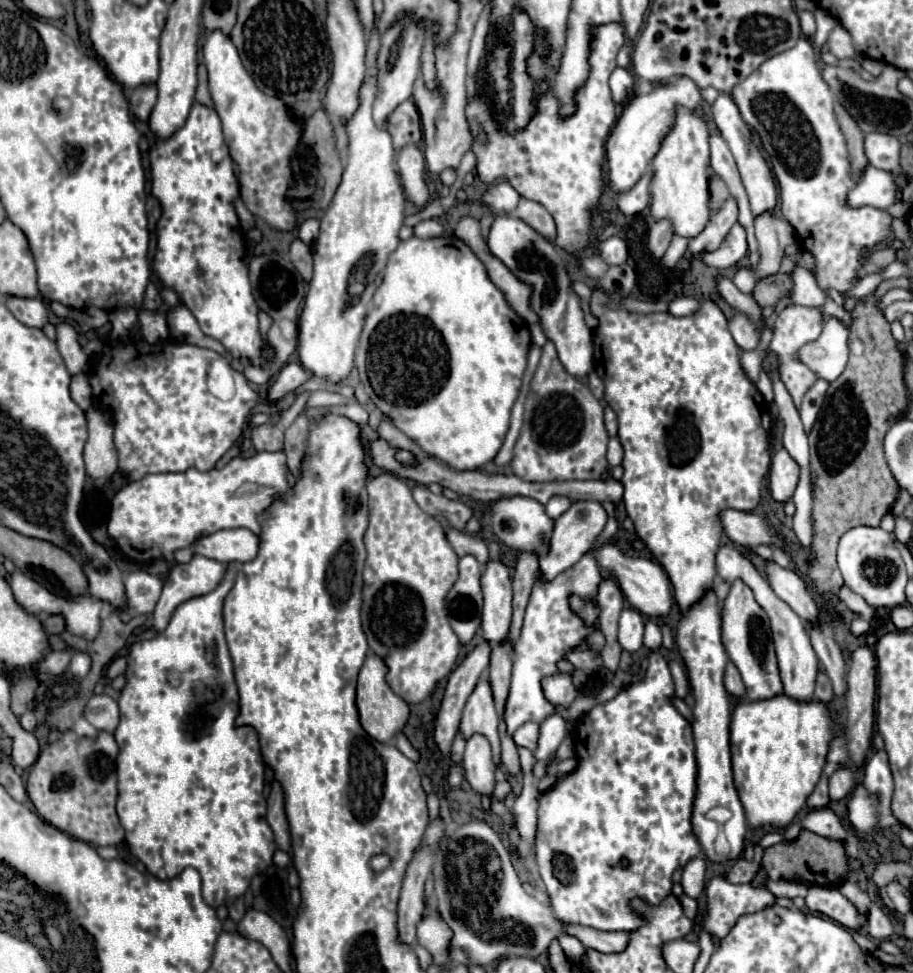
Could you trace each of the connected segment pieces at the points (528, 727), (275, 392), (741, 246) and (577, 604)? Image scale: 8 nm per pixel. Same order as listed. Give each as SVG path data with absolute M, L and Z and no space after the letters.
M525 723L521 725L515 733L513 739L519 747L527 747L531 751L537 749L537 739L539 739L539 723Z
M287 363L279 377L273 381L273 385L269 387L269 393L267 393L267 401L269 403L275 403L279 399L283 399L287 393L291 393L295 387L299 387L301 383L305 383L309 379L307 371L299 365L299 363Z
M735 223L733 229L729 231L729 235L725 237L725 241L721 243L721 247L713 253L703 253L701 259L711 267L727 269L727 267L733 267L739 259L743 259L747 255L747 251L749 251L749 245L747 245L745 227Z
M571 597L571 609L575 613L579 613L579 617L583 617L583 621L587 621L589 625L597 621L599 617L599 609L593 603L587 601L579 601L579 597Z

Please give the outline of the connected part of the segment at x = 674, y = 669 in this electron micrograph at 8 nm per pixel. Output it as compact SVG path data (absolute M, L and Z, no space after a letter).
M669 661L669 671L673 675L673 683L675 683L675 695L685 699L685 695L689 693L689 681L687 681L687 675L681 667L681 663L677 661Z

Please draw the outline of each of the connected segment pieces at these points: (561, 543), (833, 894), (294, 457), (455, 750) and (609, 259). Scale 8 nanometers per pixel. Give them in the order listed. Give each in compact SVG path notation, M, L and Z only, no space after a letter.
M575 501L559 519L555 519L555 529L551 533L551 551L547 557L539 559L539 569L543 573L545 581L551 581L575 561L579 561L595 543L595 539L601 535L607 523L607 511L599 501Z
M811 886L805 903L813 913L821 913L847 929L861 929L867 921L867 917L859 913L838 888Z
M299 415L295 423L285 431L285 457L287 467L295 477L299 477L299 465L305 453L305 441L307 441L307 429L309 429L309 417Z
M457 733L453 745L451 745L451 757L449 763L461 763L463 761L463 749L465 749L465 737L461 733Z
M613 235L613 237L609 237L607 241L601 243L599 255L601 255L601 259L603 259L607 265L621 265L621 263L627 261L627 255L629 255L629 253L627 253L625 241L623 241L621 237Z

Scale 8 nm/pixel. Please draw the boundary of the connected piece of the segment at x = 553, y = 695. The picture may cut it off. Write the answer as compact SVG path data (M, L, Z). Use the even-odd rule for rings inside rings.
M561 673L561 675L555 675L555 677L545 677L543 679L543 689L547 693L547 699L555 705L573 703L575 697L577 697L569 673Z

